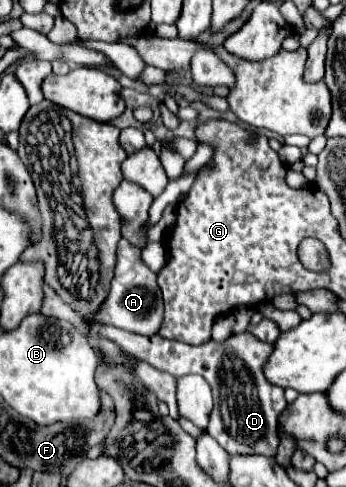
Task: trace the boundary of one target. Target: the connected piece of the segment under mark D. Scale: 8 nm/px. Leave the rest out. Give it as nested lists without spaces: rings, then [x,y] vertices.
[[[44,285],[44,307],[42,313],[48,317],[66,319],[72,325],[80,327],[84,325],[90,333],[96,333],[100,337],[106,337],[114,343],[118,343],[124,351],[138,357],[140,361],[152,365],[154,369],[168,371],[174,377],[182,377],[186,373],[198,373],[202,375],[214,393],[214,411],[210,415],[208,435],[212,435],[220,447],[224,447],[230,455],[266,455],[274,457],[278,449],[278,417],[286,409],[284,389],[268,383],[264,377],[264,365],[274,349],[270,343],[260,343],[252,339],[246,331],[240,335],[232,335],[226,341],[208,341],[202,345],[188,345],[178,341],[168,341],[164,337],[144,337],[136,333],[122,331],[112,325],[92,327],[90,323],[84,323],[76,311],[68,309],[62,299],[56,297],[56,293]]]

